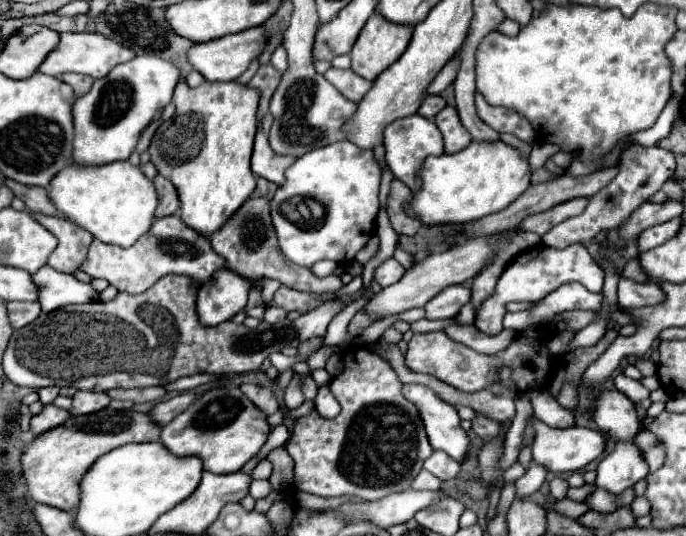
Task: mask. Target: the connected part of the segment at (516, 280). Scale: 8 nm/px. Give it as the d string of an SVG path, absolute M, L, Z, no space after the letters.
M536 245L536 247L528 249L528 251L524 251L524 255L518 255L504 269L504 273L498 279L498 285L496 285L494 293L478 307L474 327L488 333L488 335L496 335L496 333L500 333L504 329L502 327L502 317L506 313L506 307L504 307L506 303L510 303L510 301L536 303L538 299L546 297L550 291L554 291L556 287L560 287L560 285L564 285L568 281L578 281L588 291L600 293L602 283L604 283L604 271L590 257L590 253L586 251L584 245L570 245L566 249L552 249L552 247Z

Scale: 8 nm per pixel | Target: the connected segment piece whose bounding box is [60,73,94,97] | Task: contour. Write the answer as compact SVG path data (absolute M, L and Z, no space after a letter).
M66 73L66 75L62 75L60 79L74 89L74 95L76 95L76 97L86 95L86 91L90 91L90 87L92 87L92 83L94 83L94 79L84 77L84 75L76 75L76 73Z

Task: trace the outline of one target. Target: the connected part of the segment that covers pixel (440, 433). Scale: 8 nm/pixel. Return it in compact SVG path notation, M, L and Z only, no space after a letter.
M420 383L402 385L402 395L416 405L430 445L434 449L446 451L452 459L462 461L468 451L468 437L460 427L456 409Z

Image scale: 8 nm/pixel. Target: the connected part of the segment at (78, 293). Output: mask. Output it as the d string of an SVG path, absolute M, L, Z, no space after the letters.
M50 265L40 267L38 275L34 273L32 277L38 283L38 301L44 313L56 311L66 305L80 305L100 299L100 293L90 283L82 283L70 273L54 271Z

